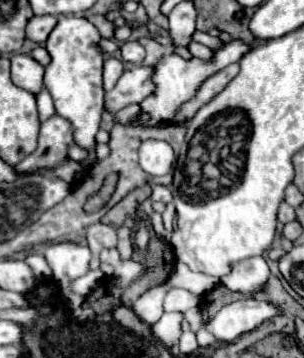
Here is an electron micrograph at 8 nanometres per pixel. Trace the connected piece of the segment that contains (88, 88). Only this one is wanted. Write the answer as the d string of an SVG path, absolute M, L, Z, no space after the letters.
M63 16L59 24L49 34L45 48L51 56L51 62L45 66L45 88L51 92L55 102L55 112L71 120L75 128L75 142L91 152L83 168L89 168L97 162L95 158L95 134L99 130L103 114L103 62L105 52L99 46L99 30L81 16Z

